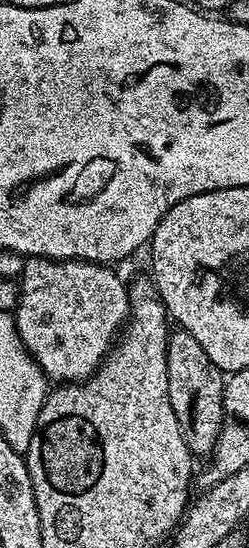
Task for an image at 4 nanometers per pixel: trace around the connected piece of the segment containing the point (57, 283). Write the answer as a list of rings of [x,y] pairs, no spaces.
[[[25,258],[24,272],[18,276],[20,298],[16,301],[16,328],[25,351],[53,384],[78,383],[90,378],[114,340],[128,322],[128,287],[111,266],[85,259]]]

